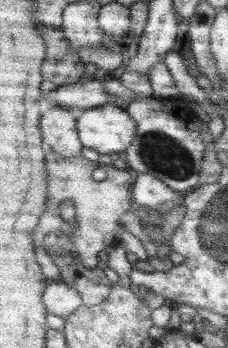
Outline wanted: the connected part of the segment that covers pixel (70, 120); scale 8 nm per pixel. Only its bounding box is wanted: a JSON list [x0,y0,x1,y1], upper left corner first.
[40,107,83,158]

